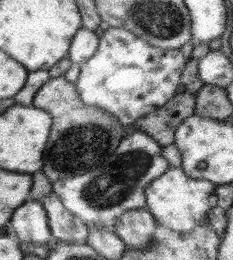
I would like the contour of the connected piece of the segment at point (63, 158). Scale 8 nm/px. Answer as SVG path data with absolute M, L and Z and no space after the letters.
M64 76L44 83L35 93L31 104L39 109L45 109L52 115L49 141L43 151L43 166L41 166L41 171L51 183L99 167L124 139L123 132L129 131L111 112L83 103L77 93L76 85Z

